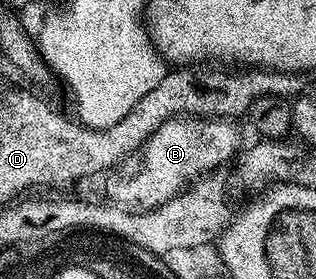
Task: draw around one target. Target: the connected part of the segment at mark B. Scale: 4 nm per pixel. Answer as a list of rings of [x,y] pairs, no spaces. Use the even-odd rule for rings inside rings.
[[[172,117],[145,140],[134,156],[126,157],[104,178],[106,198],[123,209],[158,209],[194,181],[217,171],[224,161],[234,160],[241,137],[233,125],[224,117]]]

